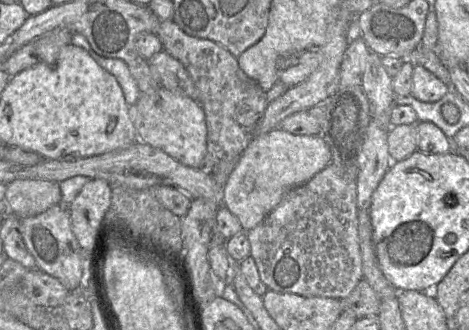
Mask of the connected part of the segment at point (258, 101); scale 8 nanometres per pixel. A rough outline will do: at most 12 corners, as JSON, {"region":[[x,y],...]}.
{"region":[[161,20],[183,64],[207,125],[202,169],[240,157],[266,92],[214,41]]}

